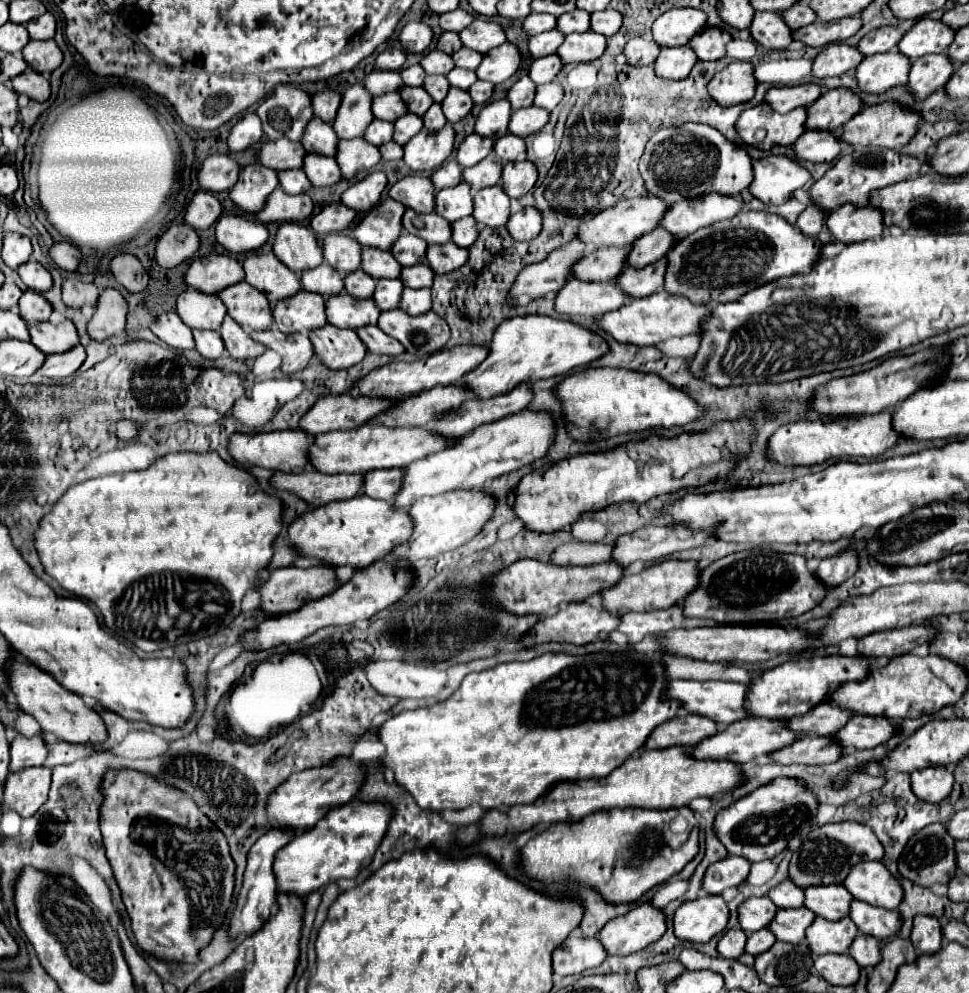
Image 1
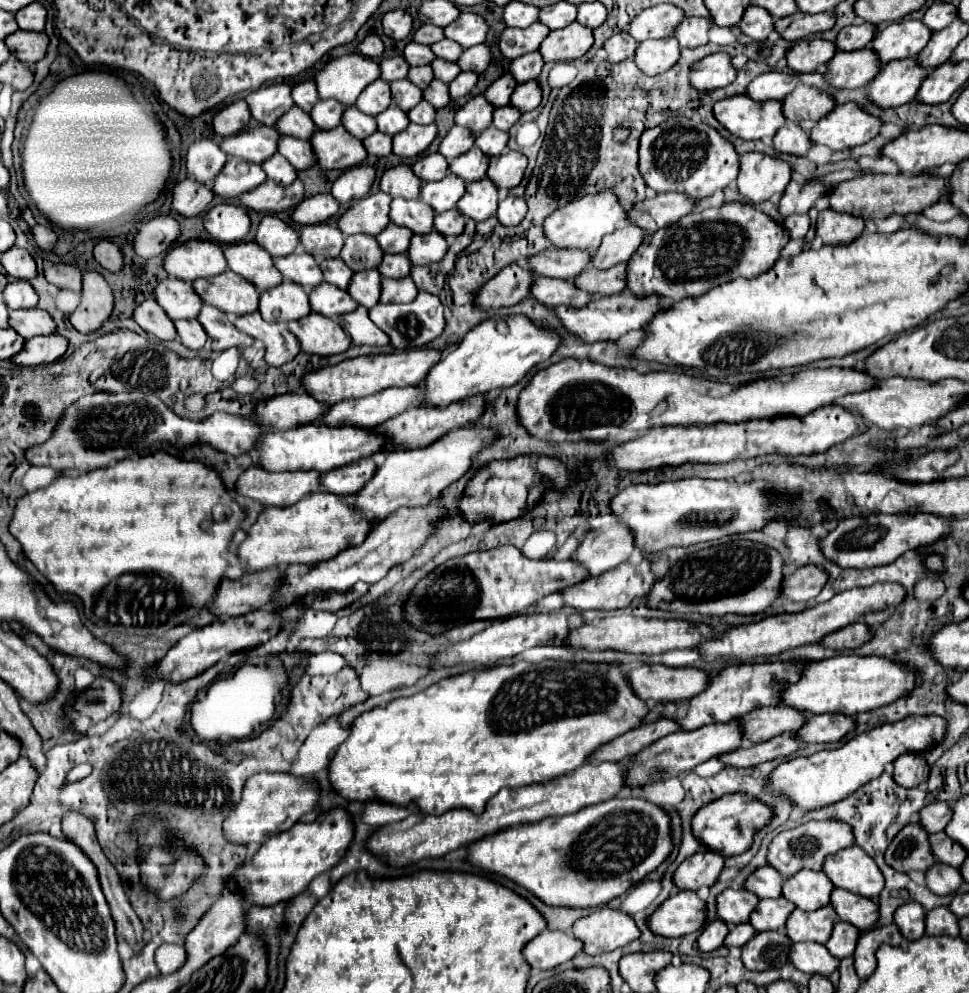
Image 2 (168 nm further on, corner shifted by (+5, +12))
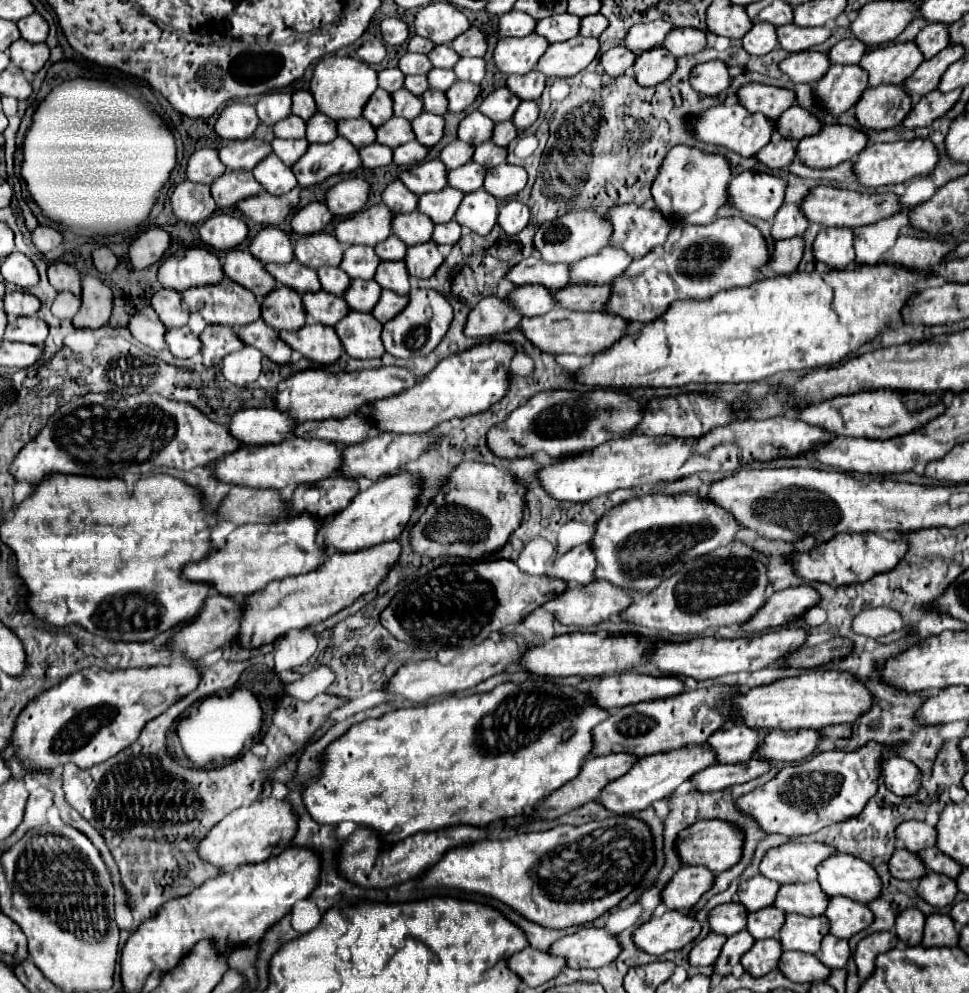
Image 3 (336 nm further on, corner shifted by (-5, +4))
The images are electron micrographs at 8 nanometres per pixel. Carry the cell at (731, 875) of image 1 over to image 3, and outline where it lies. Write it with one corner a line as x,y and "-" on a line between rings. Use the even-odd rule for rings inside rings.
680,867
664,885
660,897
670,911
688,911
710,889
714,873
706,867

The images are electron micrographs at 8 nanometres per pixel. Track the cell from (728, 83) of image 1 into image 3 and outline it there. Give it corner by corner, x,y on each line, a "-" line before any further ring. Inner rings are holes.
722,61
700,63
690,71
690,85
702,95
718,95
728,89
730,75
728,67

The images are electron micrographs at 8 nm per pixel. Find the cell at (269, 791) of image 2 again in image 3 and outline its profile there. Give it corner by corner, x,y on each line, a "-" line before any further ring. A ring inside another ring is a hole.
268,797
264,801
254,801
252,805
232,811
216,827
212,827
210,833
198,845
198,857
202,861
212,863
214,867
228,871
230,867
234,869
246,863
266,861
270,847
288,847
294,835
296,835
296,815
292,813
290,803

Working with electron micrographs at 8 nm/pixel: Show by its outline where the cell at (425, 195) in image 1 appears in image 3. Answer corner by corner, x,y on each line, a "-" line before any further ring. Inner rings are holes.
396,179
382,191
382,203
386,203
386,207
390,207
392,213
410,213
416,209
418,197
410,193
402,185
402,181

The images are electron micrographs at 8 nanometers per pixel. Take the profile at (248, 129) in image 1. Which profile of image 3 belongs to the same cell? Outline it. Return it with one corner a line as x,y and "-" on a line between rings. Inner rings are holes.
232,103
228,105
216,121
216,133
222,139
248,139
258,127
258,115
254,105

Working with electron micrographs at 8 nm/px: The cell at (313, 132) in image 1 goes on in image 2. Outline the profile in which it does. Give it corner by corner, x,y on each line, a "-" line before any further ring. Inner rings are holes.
292,107
284,117
278,119
276,129
282,135
292,135
298,139
310,139
312,131
316,131
316,125
312,125
312,117
304,113
300,107

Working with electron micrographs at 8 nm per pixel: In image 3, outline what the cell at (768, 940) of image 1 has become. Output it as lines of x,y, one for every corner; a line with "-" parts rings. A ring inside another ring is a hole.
740,931
736,935
730,935
720,951
720,957
718,961
714,963
714,975
720,975
720,977
726,977
730,975
732,967
740,961
740,957
752,947
754,943
754,937
750,937
750,933
746,931

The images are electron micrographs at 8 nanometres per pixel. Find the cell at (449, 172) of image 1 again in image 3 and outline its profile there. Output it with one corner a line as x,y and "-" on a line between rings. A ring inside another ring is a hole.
440,159
434,161
424,161
418,165
412,165
408,169
404,169
398,179
416,195
422,193
430,193
430,191
438,191
446,187
446,167
442,165

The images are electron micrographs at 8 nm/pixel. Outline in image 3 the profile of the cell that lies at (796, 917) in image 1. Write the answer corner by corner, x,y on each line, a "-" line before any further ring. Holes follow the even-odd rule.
764,907
760,911
748,913
748,925
746,931
754,937
754,939
770,939
770,937
778,937
778,931
784,923
784,911
776,909
776,907

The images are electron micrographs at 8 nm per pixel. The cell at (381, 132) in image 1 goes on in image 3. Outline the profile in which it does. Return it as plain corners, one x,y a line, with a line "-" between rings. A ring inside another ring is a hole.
364,117
338,121
336,127
338,127
338,135
346,137
356,149
362,149
376,141
376,129

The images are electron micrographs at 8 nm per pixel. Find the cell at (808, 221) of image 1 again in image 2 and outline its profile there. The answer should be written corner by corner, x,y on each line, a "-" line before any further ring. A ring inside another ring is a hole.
792,215
792,217
786,217
784,219
784,227
788,229
790,237
792,239
800,239
808,233
808,227
810,227
810,217
808,215

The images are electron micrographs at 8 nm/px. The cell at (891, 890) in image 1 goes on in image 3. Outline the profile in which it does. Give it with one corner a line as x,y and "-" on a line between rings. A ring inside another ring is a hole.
844,853
830,855
818,865
818,883
828,897
842,895
858,903
870,903
882,889
880,877
866,861

